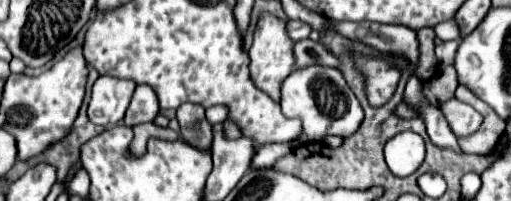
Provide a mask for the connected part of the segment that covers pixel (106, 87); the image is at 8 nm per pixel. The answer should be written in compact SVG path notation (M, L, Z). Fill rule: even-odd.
M98 77L92 87L88 119L94 125L104 125L104 127L120 123L126 115L134 89L136 89L134 81L116 77Z

